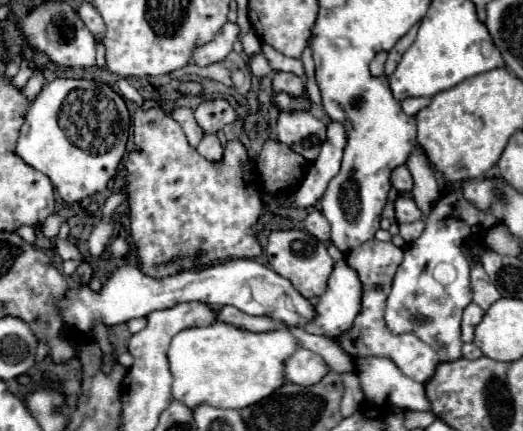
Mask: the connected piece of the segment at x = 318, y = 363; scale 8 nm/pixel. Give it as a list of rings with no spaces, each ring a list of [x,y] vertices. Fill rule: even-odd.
[[[296,349],[284,363],[284,379],[296,385],[314,385],[318,383],[328,371],[324,359],[308,349]]]

